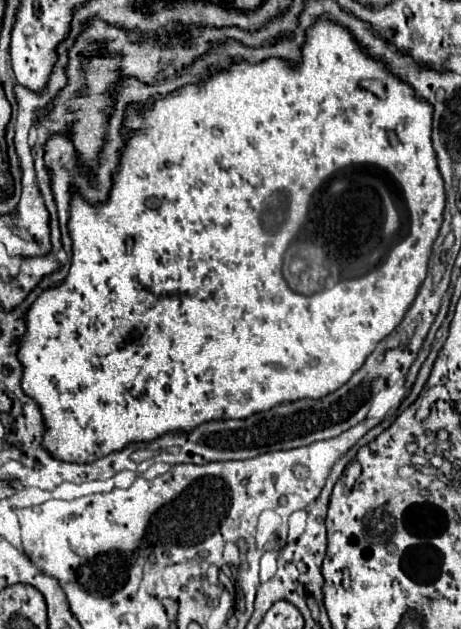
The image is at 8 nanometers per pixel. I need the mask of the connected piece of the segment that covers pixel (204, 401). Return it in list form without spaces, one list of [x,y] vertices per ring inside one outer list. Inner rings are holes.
[[[321,16],[321,18],[317,18],[317,20],[315,20],[315,22],[313,22],[313,24],[311,24],[311,26],[309,26],[309,28],[307,28],[307,30],[305,30],[305,42],[303,42],[303,58],[301,58],[301,60],[299,60],[299,64],[291,64],[291,62],[285,62],[285,60],[281,60],[281,58],[267,58],[267,60],[263,60],[263,62],[257,62],[257,64],[251,64],[251,62],[235,62],[235,64],[231,64],[231,66],[229,66],[229,68],[225,68],[225,70],[217,70],[217,68],[211,68],[211,70],[209,70],[209,74],[207,74],[207,78],[203,78],[203,80],[199,80],[199,82],[195,82],[195,84],[185,84],[185,86],[183,86],[183,88],[179,88],[179,90],[175,90],[175,92],[171,92],[171,94],[165,94],[165,96],[161,96],[161,94],[157,94],[157,96],[155,96],[155,100],[153,100],[153,104],[151,104],[151,106],[149,106],[149,108],[143,108],[143,106],[141,106],[141,108],[135,108],[135,106],[129,106],[129,108],[127,108],[127,110],[125,110],[125,116],[123,116],[123,128],[121,128],[121,136],[125,136],[125,142],[123,142],[123,150],[121,150],[121,156],[119,156],[119,166],[117,166],[117,170],[115,170],[115,174],[113,174],[113,186],[111,186],[111,192],[109,192],[109,198],[107,198],[107,200],[105,200],[105,202],[101,202],[101,204],[89,204],[89,202],[87,202],[87,200],[85,200],[85,198],[83,198],[83,196],[79,196],[79,190],[73,190],[73,192],[71,192],[71,202],[69,202],[69,224],[67,224],[67,226],[69,226],[69,234],[71,234],[71,240],[73,240],[73,258],[71,258],[71,268],[69,268],[69,274],[67,274],[67,278],[65,278],[65,280],[63,280],[63,282],[61,282],[61,284],[59,284],[59,286],[55,286],[55,288],[47,288],[47,290],[43,290],[43,292],[41,292],[41,294],[39,294],[39,296],[37,296],[37,300],[35,300],[35,302],[33,302],[33,304],[31,304],[31,306],[29,306],[29,310],[27,310],[27,314],[25,314],[25,324],[27,324],[27,330],[25,330],[25,334],[23,334],[23,336],[21,336],[21,338],[19,338],[19,340],[17,340],[17,344],[19,344],[19,350],[17,350],[17,360],[19,360],[19,362],[21,362],[21,366],[23,366],[23,378],[21,378],[21,388],[23,388],[23,392],[25,392],[25,394],[27,394],[27,396],[29,396],[29,398],[33,398],[33,400],[35,400],[35,402],[37,402],[37,404],[39,404],[39,408],[41,408],[41,414],[43,414],[43,426],[45,426],[45,434],[43,434],[43,448],[45,448],[45,450],[47,450],[47,452],[49,452],[49,454],[51,454],[51,456],[53,456],[53,458],[57,458],[57,460],[63,460],[63,462],[73,462],[73,464],[89,464],[89,462],[95,462],[95,460],[99,460],[99,458],[101,458],[101,456],[107,456],[107,454],[111,454],[111,452],[117,452],[117,450],[123,450],[123,448],[125,448],[125,446],[129,446],[129,444],[135,444],[135,442],[153,442],[153,440],[155,440],[155,438],[161,438],[161,436],[163,436],[163,434],[167,434],[167,432],[191,432],[191,430],[193,430],[193,428],[197,428],[197,426],[199,426],[199,424],[203,424],[203,422],[211,422],[211,420],[231,420],[231,418],[237,418],[237,420],[243,420],[243,418],[249,418],[249,416],[253,416],[253,414],[257,414],[257,412],[267,412],[267,410],[271,410],[271,408],[275,408],[275,406],[279,406],[279,404],[285,404],[285,402],[295,402],[295,400],[303,400],[303,398],[313,398],[313,400],[319,400],[319,398],[325,398],[325,396],[327,396],[327,394],[331,394],[331,392],[335,392],[335,390],[339,390],[339,388],[341,388],[341,386],[343,386],[343,384],[347,384],[347,382],[349,382],[349,378],[351,378],[351,376],[353,376],[353,374],[355,374],[355,372],[357,372],[357,370],[359,370],[359,368],[361,368],[361,366],[363,366],[363,364],[365,364],[365,360],[367,360],[367,356],[369,356],[369,354],[371,354],[371,352],[373,352],[373,350],[375,350],[375,346],[377,346],[377,344],[379,344],[379,342],[381,342],[381,340],[383,340],[383,338],[387,338],[387,336],[389,336],[389,334],[391,334],[391,332],[393,332],[393,330],[395,330],[395,328],[397,328],[397,326],[399,326],[399,324],[401,324],[401,320],[403,320],[403,318],[405,318],[405,314],[407,314],[407,310],[409,310],[409,306],[411,306],[411,304],[413,304],[413,300],[415,300],[415,296],[417,296],[417,292],[419,292],[419,288],[421,288],[421,284],[423,284],[423,280],[425,280],[425,276],[427,276],[427,262],[429,262],[429,256],[431,256],[431,246],[433,246],[433,242],[435,242],[435,238],[437,238],[437,234],[439,234],[439,228],[441,228],[441,222],[443,222],[443,210],[445,210],[445,186],[443,186],[443,178],[441,178],[441,172],[439,172],[439,166],[437,166],[437,156],[435,156],[435,150],[433,150],[433,144],[431,144],[431,122],[433,122],[433,106],[431,106],[431,104],[429,104],[429,102],[425,102],[425,100],[421,100],[421,98],[417,98],[417,96],[415,96],[415,90],[413,90],[413,88],[411,88],[411,86],[409,86],[409,84],[407,84],[407,82],[403,82],[403,80],[399,80],[399,78],[397,78],[397,76],[395,76],[395,74],[393,74],[393,72],[391,72],[391,70],[389,70],[389,68],[387,68],[387,64],[385,64],[385,62],[383,62],[383,60],[379,60],[379,58],[373,58],[373,56],[369,56],[369,54],[367,54],[367,50],[365,50],[365,48],[363,48],[363,46],[361,46],[361,44],[359,44],[359,42],[357,42],[357,40],[355,40],[355,36],[353,36],[353,34],[351,34],[351,30],[347,30],[347,28],[345,28],[345,26],[341,26],[341,24],[337,24],[337,22],[333,22],[333,20],[329,20],[329,18],[325,18],[325,16]],[[373,82],[379,82],[379,84],[381,84],[381,86],[383,86],[383,92],[381,92],[381,94],[377,94],[377,92],[375,92],[375,90],[373,90]],[[383,168],[385,168],[385,170],[389,170],[389,172],[391,172],[391,174],[393,174],[393,176],[395,176],[395,178],[397,178],[397,180],[399,180],[399,184],[401,184],[401,188],[403,188],[403,192],[405,192],[405,200],[407,200],[407,209],[408,209],[408,215],[409,215],[409,216],[411,216],[411,230],[409,230],[409,236],[407,236],[407,238],[405,238],[405,240],[403,240],[403,242],[401,242],[401,244],[397,244],[397,246],[395,246],[395,248],[393,248],[393,250],[391,250],[391,252],[389,252],[389,256],[387,256],[387,258],[385,258],[385,264],[381,264],[381,266],[378,266],[378,267],[377,267],[377,268],[375,268],[375,269],[373,269],[373,270],[371,270],[371,268],[373,268],[373,266],[375,266],[375,264],[377,264],[377,262],[379,262],[379,260],[369,260],[369,258],[373,258],[373,256],[375,256],[375,254],[373,254],[373,252],[377,252],[377,248],[379,248],[379,246],[381,246],[381,242],[383,242],[383,224],[385,224],[385,206],[383,206],[383,194],[385,194],[385,190],[383,190],[383,186],[385,186],[385,184],[383,184],[383,176],[381,176],[381,170],[383,170]],[[308,213],[309,213],[309,226],[311,226],[311,234],[313,234],[313,242],[315,242],[315,244],[319,244],[319,246],[321,246],[321,248],[323,248],[323,250],[325,250],[325,252],[327,252],[327,260],[329,260],[329,264],[331,264],[331,268],[337,268],[337,270],[339,270],[339,272],[345,272],[345,270],[353,270],[353,272],[361,272],[361,270],[363,270],[363,272],[367,272],[367,270],[371,270],[371,272],[367,272],[367,274],[365,274],[365,276],[359,276],[359,278],[351,278],[351,280],[343,280],[343,282],[337,282],[337,284],[335,284],[335,286],[333,286],[333,288],[327,288],[327,290],[321,290],[321,292],[319,292],[319,294],[311,294],[311,296],[303,296],[303,294],[297,294],[297,292],[293,292],[293,290],[291,290],[291,288],[289,288],[289,286],[287,286],[287,282],[285,282],[285,278],[283,278],[283,274],[281,274],[281,266],[283,266],[283,254],[285,254],[285,250],[287,250],[287,246],[289,246],[289,245],[290,245],[290,244],[291,244],[291,242],[292,242],[292,241],[293,241],[293,240],[295,240],[295,239],[296,239],[296,238],[297,238],[297,236],[298,236],[298,234],[299,234],[299,232],[300,232],[300,230],[301,230],[301,229],[302,229],[302,228],[303,228],[303,226],[304,226],[304,224],[305,224],[305,223],[306,223],[306,221],[307,221],[307,218],[308,218]]]

